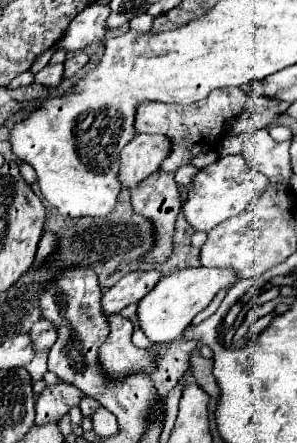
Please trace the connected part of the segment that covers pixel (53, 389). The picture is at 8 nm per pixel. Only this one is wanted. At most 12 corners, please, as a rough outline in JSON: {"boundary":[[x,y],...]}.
{"boundary":[[68,383],[36,399],[36,425],[58,423],[86,395]]}

